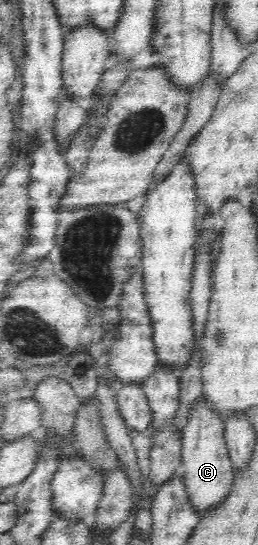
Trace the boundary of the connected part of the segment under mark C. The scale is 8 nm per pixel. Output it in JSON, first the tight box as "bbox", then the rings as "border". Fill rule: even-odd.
{"bbox":[180,395,235,520],"border":[[[203,395],[198,397],[194,409],[188,416],[188,425],[184,427],[180,439],[181,472],[192,507],[202,520],[212,507],[224,503],[224,499],[232,493],[235,471],[227,453],[224,421],[211,409]]]}

